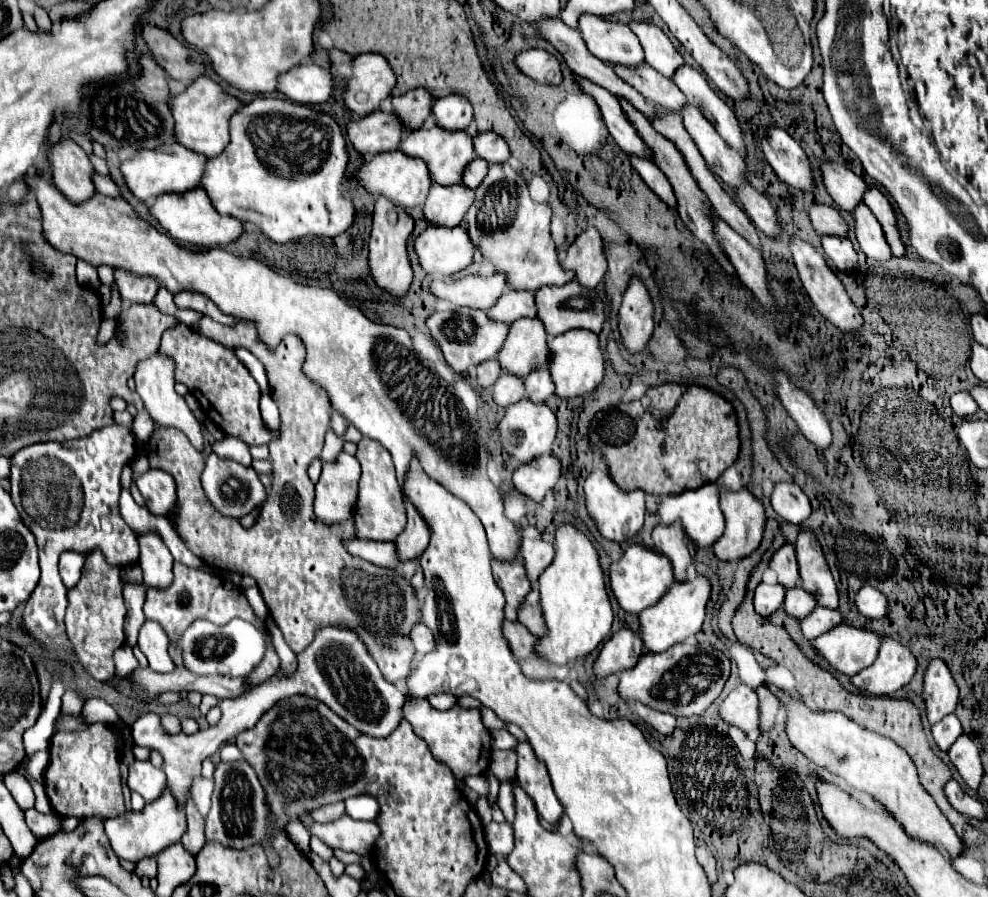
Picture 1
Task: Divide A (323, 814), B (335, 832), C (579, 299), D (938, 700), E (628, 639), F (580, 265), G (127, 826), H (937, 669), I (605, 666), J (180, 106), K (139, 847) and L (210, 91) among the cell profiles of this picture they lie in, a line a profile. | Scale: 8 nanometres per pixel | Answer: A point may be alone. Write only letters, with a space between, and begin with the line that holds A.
A
B
C
D H
E I
F
G K
J L

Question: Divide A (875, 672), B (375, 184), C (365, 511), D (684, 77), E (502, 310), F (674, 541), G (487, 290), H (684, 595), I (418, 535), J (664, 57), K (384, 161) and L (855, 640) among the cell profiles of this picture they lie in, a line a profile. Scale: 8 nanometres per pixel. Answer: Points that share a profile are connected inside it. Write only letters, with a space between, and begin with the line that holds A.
A
B K
C
D
E
F
G
H
I
J
L

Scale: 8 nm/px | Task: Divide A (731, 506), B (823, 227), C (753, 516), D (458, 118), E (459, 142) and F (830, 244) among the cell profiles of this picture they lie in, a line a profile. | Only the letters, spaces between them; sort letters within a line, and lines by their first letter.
A C
B
D
E
F

